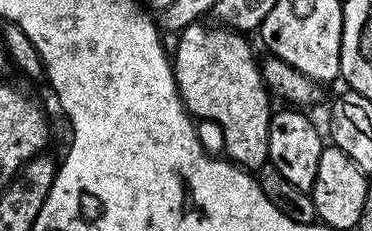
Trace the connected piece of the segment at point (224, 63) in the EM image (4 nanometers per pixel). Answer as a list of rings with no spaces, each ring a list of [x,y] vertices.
[[[198,22],[187,26],[176,37],[177,53],[171,56],[173,77],[177,80],[177,93],[181,96],[190,116],[198,121],[210,120],[221,127],[221,136],[225,139],[228,159],[246,170],[260,170],[269,158],[269,108],[270,93],[261,79],[259,60],[253,57],[253,48],[242,33],[216,23]]]

